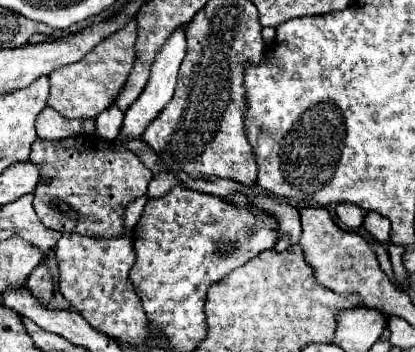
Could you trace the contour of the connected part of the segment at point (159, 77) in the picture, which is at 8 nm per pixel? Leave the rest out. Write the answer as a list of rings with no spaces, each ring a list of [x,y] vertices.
[[[184,27],[176,29],[176,33],[172,33],[172,37],[166,41],[166,45],[162,47],[162,51],[158,53],[154,65],[152,65],[152,71],[150,71],[150,79],[148,79],[148,85],[144,89],[144,93],[132,103],[132,107],[124,113],[124,123],[122,123],[122,129],[120,129],[120,135],[118,139],[124,139],[124,137],[142,137],[144,129],[158,117],[158,113],[168,105],[168,101],[172,99],[174,95],[174,87],[176,87],[176,75],[178,75],[178,69],[180,69],[180,63],[186,55],[186,37],[184,37]]]

